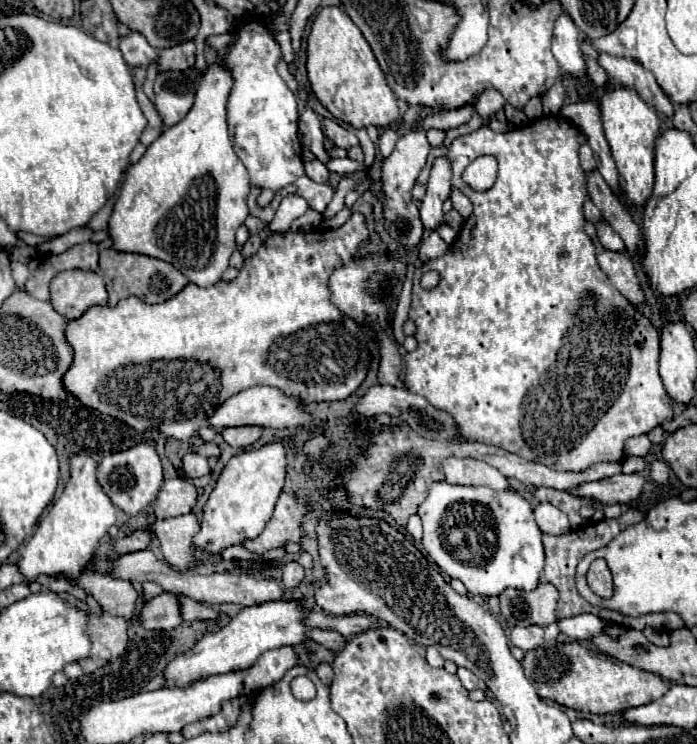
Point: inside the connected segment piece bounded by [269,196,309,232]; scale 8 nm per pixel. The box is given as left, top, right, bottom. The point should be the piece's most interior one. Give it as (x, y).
(292, 207)

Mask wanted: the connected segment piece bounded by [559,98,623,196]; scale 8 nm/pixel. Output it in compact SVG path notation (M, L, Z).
M583 98L581 102L575 104L567 104L561 108L563 118L567 118L569 122L573 122L575 126L581 128L581 132L587 134L589 138L589 146L597 158L597 170L601 172L601 176L605 178L605 182L609 184L609 188L621 196L623 190L619 186L619 172L615 168L609 144L605 140L603 134L603 126L601 126L601 114L599 114L599 106L591 100L591 98Z

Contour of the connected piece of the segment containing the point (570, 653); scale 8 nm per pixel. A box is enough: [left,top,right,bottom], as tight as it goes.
[523,642,667,714]

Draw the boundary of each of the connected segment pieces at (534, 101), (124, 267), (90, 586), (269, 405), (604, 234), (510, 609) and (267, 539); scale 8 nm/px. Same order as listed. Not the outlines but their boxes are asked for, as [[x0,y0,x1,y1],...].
[[525,96,543,120],[99,248,189,306],[79,572,137,618],[207,386,309,430],[597,222,625,252],[499,584,559,626],[243,494,305,552]]

